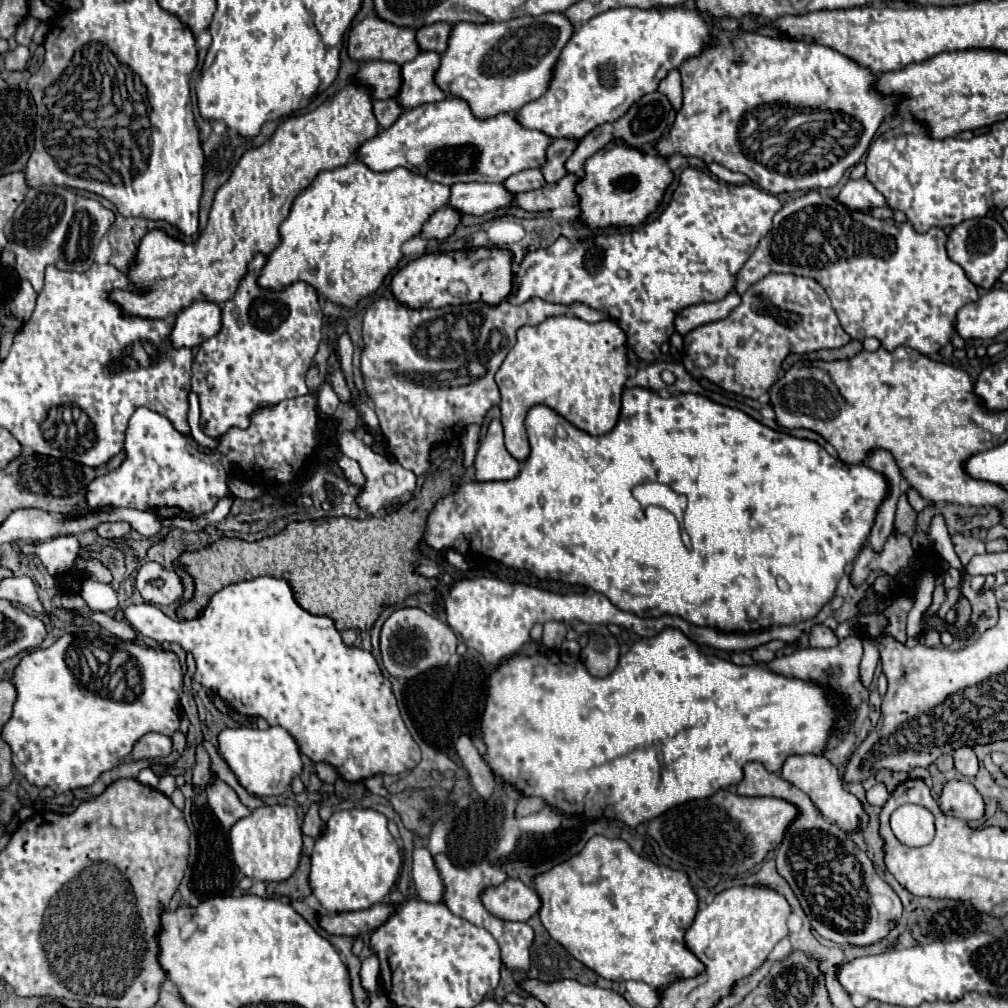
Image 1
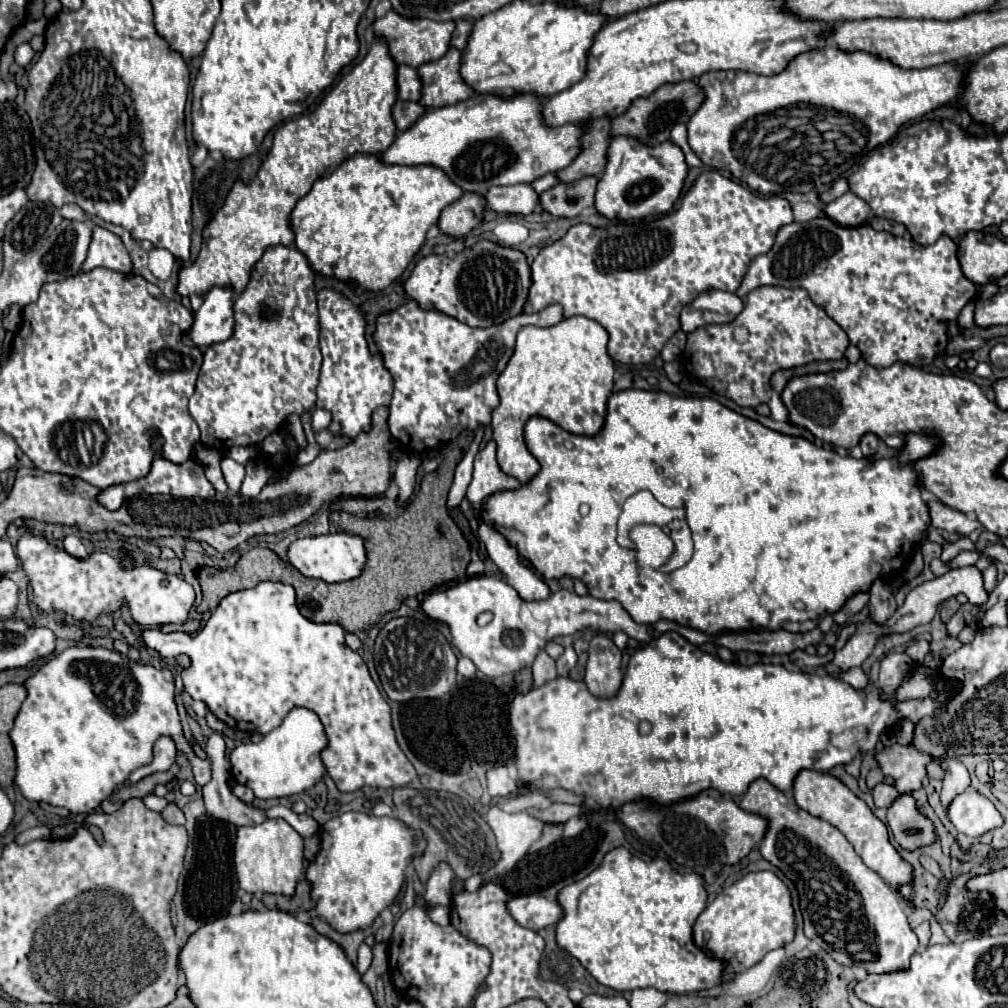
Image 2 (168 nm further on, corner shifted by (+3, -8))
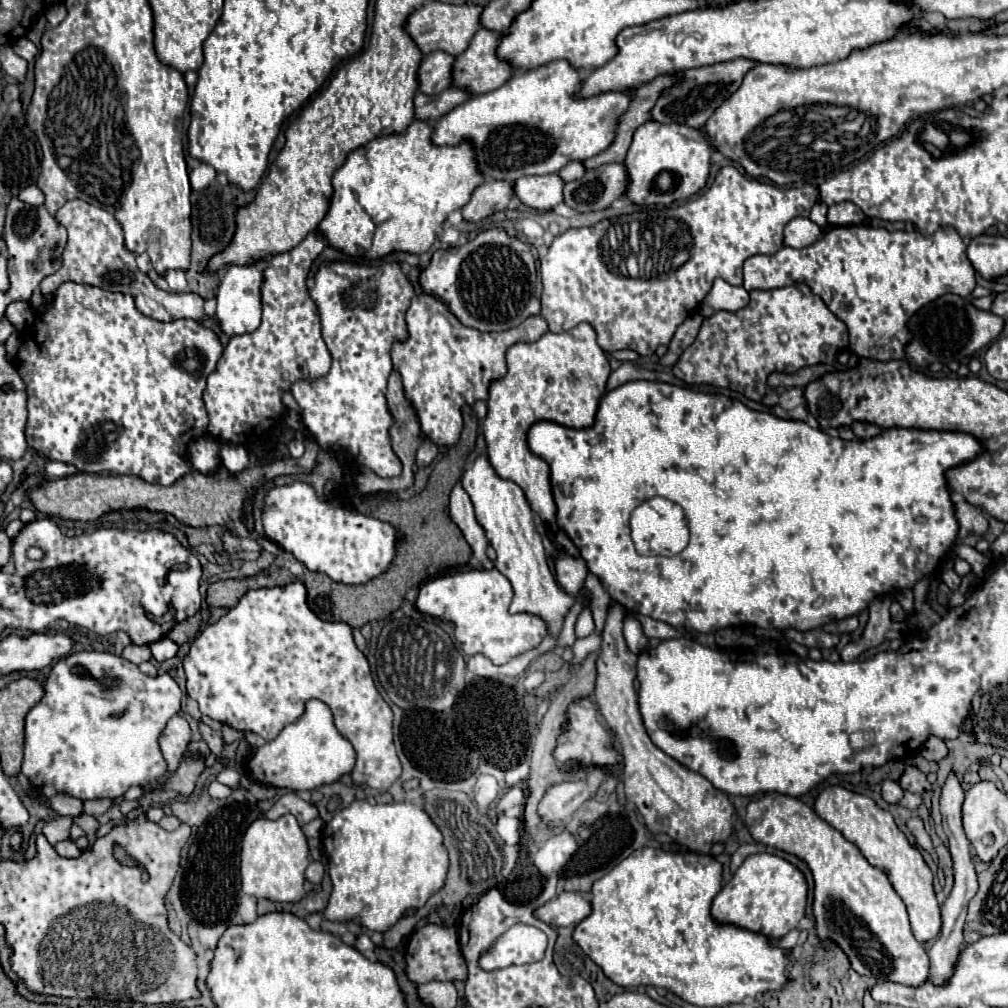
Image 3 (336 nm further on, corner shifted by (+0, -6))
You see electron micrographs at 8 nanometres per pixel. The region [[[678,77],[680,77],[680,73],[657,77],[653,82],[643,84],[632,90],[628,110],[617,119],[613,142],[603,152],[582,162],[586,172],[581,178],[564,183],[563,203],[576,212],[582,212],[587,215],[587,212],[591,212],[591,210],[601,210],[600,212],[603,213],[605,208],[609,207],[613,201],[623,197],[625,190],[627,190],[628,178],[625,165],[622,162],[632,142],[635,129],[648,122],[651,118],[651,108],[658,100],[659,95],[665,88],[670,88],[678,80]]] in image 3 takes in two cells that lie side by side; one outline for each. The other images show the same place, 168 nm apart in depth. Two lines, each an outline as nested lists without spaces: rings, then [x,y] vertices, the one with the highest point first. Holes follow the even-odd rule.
[[[680,73],[655,78],[653,82],[643,84],[632,90],[628,110],[617,119],[613,142],[603,152],[582,162],[586,170],[609,163],[622,163],[632,142],[635,129],[651,118],[650,111],[661,92],[674,84]]]
[[[623,163],[604,164],[594,170],[586,170],[585,174],[578,180],[564,183],[563,203],[584,215],[587,215],[587,212],[591,212],[591,210],[601,210],[600,212],[603,213],[613,201],[623,197],[627,185],[627,172]]]

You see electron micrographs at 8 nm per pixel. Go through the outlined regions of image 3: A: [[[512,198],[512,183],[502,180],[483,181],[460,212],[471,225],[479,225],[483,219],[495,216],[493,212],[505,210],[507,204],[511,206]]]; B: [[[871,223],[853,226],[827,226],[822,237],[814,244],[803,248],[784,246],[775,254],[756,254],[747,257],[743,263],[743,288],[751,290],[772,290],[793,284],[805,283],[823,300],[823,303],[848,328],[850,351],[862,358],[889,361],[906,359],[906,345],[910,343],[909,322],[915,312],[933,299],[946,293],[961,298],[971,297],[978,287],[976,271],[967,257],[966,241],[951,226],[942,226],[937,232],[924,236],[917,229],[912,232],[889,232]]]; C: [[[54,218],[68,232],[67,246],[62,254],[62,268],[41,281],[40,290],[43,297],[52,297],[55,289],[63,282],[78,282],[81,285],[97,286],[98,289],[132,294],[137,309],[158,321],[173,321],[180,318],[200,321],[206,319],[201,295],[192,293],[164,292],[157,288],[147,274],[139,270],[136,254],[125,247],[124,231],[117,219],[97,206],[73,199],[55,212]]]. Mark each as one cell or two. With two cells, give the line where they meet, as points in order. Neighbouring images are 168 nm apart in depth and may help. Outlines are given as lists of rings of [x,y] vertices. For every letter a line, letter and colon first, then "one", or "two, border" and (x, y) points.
A: one
B: one
C: one

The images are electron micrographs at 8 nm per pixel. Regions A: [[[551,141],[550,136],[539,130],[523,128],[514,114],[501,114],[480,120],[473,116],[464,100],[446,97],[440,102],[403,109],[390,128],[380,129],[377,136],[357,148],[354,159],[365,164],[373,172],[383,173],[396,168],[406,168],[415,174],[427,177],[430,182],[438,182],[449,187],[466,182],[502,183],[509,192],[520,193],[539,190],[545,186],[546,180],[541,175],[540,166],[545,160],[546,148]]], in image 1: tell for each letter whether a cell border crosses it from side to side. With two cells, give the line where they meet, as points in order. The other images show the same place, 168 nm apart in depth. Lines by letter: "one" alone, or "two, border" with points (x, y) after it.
A: two, border (539, 168), (533, 167), (513, 173), (501, 182)

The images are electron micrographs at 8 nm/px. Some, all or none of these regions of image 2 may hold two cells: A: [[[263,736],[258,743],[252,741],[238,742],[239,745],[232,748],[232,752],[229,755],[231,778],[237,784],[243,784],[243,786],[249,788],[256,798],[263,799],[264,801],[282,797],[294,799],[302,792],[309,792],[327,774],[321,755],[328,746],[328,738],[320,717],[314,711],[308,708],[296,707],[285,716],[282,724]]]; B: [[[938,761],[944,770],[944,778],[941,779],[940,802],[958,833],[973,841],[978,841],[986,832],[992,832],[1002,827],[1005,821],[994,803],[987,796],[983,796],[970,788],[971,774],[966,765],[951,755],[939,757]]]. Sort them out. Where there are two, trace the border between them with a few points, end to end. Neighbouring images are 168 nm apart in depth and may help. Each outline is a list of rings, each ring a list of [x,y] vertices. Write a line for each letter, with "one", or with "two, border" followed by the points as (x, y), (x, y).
A: one
B: two, border (969, 788), (962, 791), (949, 804), (947, 809)

